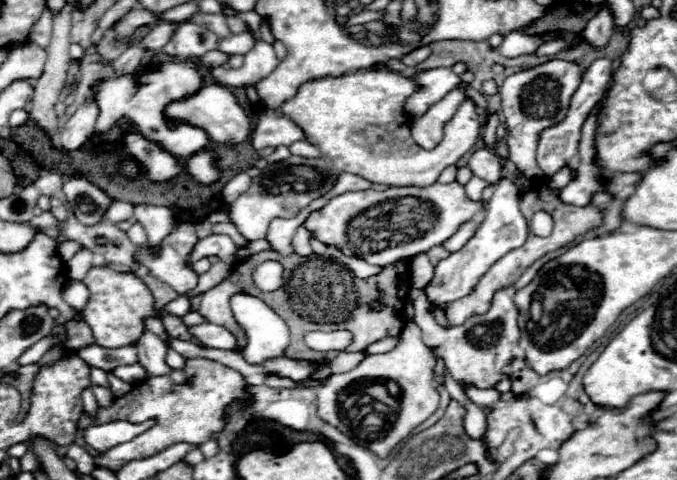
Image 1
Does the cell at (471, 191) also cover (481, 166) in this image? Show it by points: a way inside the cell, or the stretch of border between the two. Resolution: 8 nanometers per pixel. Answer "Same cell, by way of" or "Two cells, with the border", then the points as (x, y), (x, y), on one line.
Two cells, with the border (473, 176), (479, 177), (481, 180), (484, 180), (486, 184), (485, 189), (482, 193), (481, 202)

